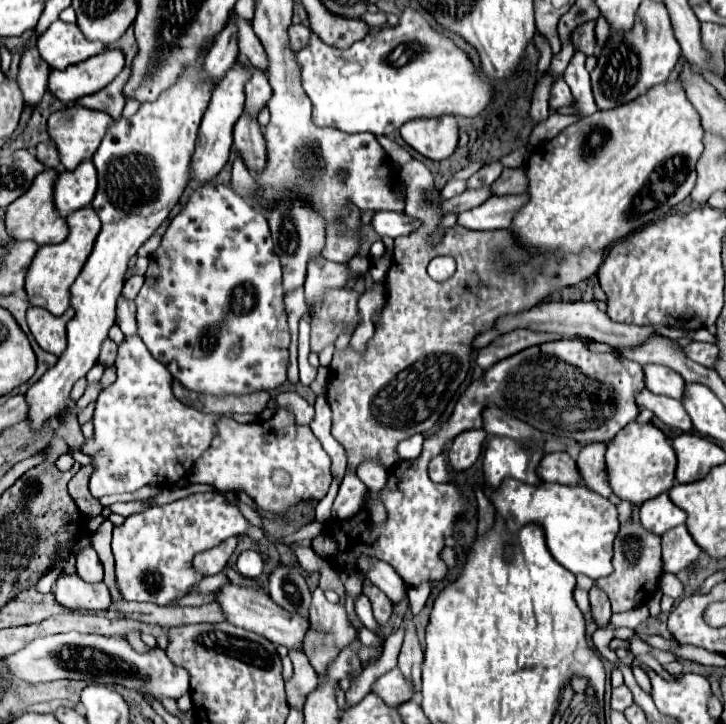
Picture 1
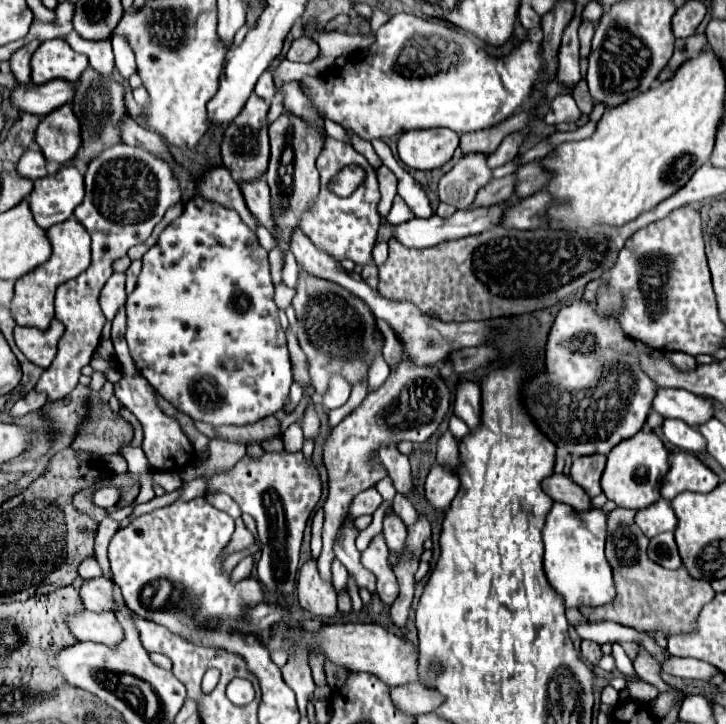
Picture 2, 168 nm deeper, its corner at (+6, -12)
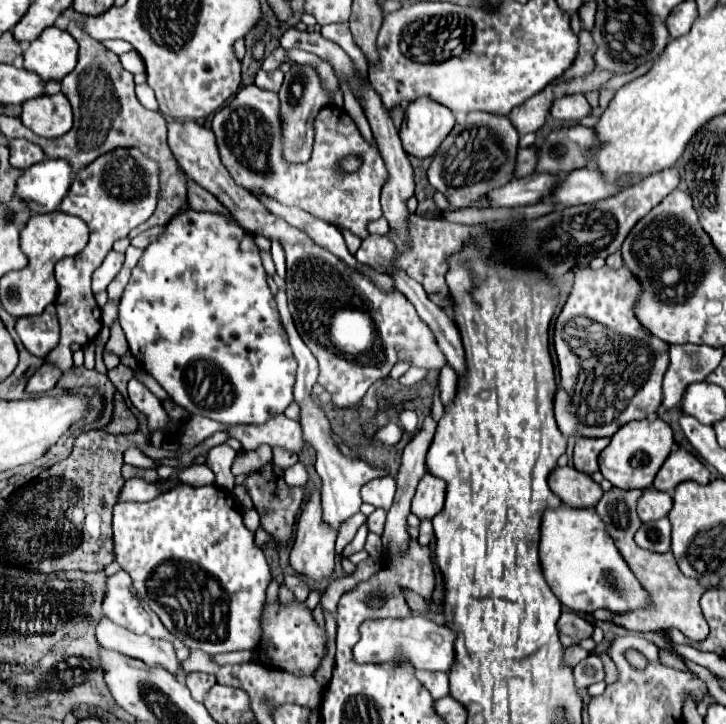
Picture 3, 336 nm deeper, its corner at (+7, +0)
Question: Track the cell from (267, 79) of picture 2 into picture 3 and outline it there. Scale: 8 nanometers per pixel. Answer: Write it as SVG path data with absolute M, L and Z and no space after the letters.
M260 70L260 72L256 74L256 86L262 88L262 90L278 92L278 90L280 90L280 84L282 84L282 74L280 74L280 70L274 70L274 72L264 72L264 70Z

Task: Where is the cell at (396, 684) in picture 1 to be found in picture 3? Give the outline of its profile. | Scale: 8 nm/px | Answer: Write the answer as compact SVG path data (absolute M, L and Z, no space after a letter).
M416 672L416 678L428 688L434 700L450 694L448 690L448 674L446 672Z

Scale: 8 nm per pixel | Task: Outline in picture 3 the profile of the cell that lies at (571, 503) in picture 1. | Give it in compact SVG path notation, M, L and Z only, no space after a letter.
M562 504L556 510L546 510L540 527L540 560L548 586L556 592L562 606L572 612L582 614L598 608L634 612L652 604L634 572L628 570L628 564L622 560L594 508L576 510Z

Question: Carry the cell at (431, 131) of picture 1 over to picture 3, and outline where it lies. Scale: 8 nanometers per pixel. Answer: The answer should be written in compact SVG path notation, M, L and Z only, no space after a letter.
M422 96L408 104L400 126L400 140L404 150L416 158L434 156L442 140L454 126L454 114L450 108Z

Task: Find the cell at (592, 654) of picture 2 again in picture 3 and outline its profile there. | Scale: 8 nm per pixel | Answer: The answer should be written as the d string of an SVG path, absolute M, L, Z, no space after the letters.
M574 644L574 646L570 646L570 648L566 648L566 652L564 652L564 658L562 658L562 664L564 666L570 666L570 668L574 668L580 660L584 660L588 656L588 652L586 650L582 650L578 644Z

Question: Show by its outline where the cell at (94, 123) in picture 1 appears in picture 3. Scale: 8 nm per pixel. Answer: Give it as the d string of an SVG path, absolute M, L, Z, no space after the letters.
M62 92L54 96L40 96L22 104L20 120L38 136L60 138L72 128L72 108Z

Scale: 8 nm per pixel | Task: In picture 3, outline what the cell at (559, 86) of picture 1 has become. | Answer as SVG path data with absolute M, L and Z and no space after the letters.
M572 94L572 96L562 96L558 98L554 104L552 104L552 110L550 114L556 118L556 120L572 120L572 122L578 122L582 120L584 116L590 114L590 104L586 102L584 94Z

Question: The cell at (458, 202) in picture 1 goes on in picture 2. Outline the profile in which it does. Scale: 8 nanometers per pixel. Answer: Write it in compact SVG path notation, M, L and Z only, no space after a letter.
M513 174L511 176L505 176L505 178L499 178L499 180L491 180L487 186L483 186L477 196L475 196L475 202L473 206L495 206L499 202L505 202L513 196L513 186L515 186L515 178Z

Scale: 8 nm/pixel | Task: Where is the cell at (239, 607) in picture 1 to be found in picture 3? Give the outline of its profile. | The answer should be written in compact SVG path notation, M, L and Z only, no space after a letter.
M412 616L404 620L366 620L360 626L360 640L353 648L353 659L358 664L406 660L416 670L448 672L448 668L452 668L456 662L456 652L452 652L454 642L456 634L450 628L438 626L424 616Z

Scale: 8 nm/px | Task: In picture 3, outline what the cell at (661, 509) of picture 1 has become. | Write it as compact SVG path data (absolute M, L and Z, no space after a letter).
M644 490L638 500L638 516L642 522L664 518L672 508L672 496L660 490Z

